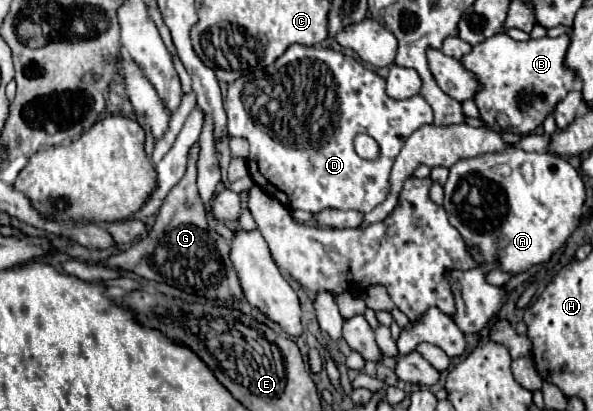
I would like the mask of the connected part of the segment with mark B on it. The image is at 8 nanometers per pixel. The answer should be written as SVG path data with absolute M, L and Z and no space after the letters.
M501 33L499 37L489 37L475 45L473 51L461 59L463 67L475 73L483 83L483 89L475 95L475 103L489 129L533 133L543 119L553 113L555 105L571 91L575 81L575 73L563 69L567 47L567 35L515 41L507 33Z

